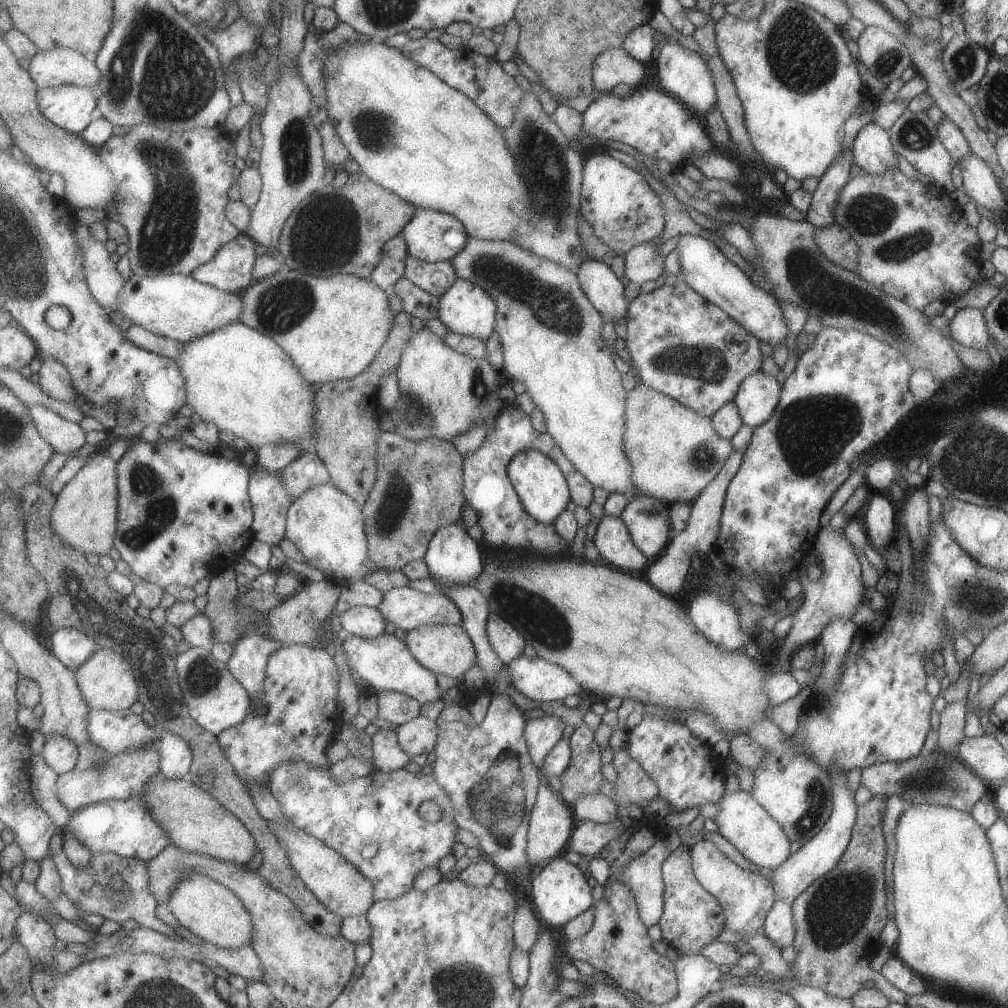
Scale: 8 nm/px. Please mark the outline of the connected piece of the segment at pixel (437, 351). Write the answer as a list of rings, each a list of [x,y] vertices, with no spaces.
[[[424,328],[414,334],[406,347],[400,370],[397,372],[401,394],[412,396],[423,408],[430,410],[434,437],[456,442],[474,426],[493,423],[502,416],[509,403],[499,402],[503,376],[488,359],[466,356],[452,348],[443,336]]]

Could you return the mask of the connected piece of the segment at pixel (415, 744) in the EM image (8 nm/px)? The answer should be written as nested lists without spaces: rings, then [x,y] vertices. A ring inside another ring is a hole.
[[[419,716],[399,728],[401,745],[414,757],[418,754],[432,754],[440,740],[438,721]]]

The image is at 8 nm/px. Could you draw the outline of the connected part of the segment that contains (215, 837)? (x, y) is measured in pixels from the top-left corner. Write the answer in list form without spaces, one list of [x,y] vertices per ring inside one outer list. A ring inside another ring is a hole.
[[[164,774],[156,776],[150,780],[142,798],[150,808],[152,816],[173,836],[174,844],[183,850],[210,854],[214,859],[236,864],[250,864],[258,854],[257,836],[254,836],[245,821],[190,778],[174,780]]]

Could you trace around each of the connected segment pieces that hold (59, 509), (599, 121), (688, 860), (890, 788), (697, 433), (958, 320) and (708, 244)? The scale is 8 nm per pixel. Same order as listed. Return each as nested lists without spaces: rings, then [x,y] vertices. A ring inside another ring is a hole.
[[[98,450],[59,494],[53,516],[54,530],[66,544],[86,554],[98,554],[101,557],[110,554],[112,548],[117,546],[121,515],[118,464],[108,450]]]
[[[640,87],[640,90],[636,89],[636,92],[625,97],[601,93],[583,112],[583,119],[584,134],[604,142],[628,144],[657,161],[666,158],[674,166],[688,163],[685,160],[686,154],[704,154],[713,145],[704,120],[664,90]]]
[[[680,846],[668,855],[662,864],[664,883],[663,913],[659,920],[662,938],[676,949],[681,956],[699,955],[702,948],[712,944],[726,930],[726,916],[721,904],[700,882],[693,869],[692,852],[686,846]]]
[[[939,747],[933,752],[918,754],[910,760],[882,762],[864,767],[861,783],[873,795],[880,794],[888,798],[893,795],[902,797],[906,807],[909,804],[934,804],[934,806],[955,808],[968,814],[981,798],[991,794],[990,784],[980,778],[957,756],[946,754]]]
[[[638,380],[634,390],[629,392],[626,404],[625,451],[633,464],[633,481],[639,493],[652,495],[666,504],[685,502],[691,504],[700,496],[710,482],[724,468],[734,448],[731,439],[718,436],[714,430],[713,418],[700,416],[692,408],[680,404],[671,396],[655,391]]]
[[[958,309],[949,327],[950,338],[964,346],[984,349],[990,344],[987,320],[980,309]]]
[[[685,234],[678,238],[676,248],[678,258],[680,258],[681,271],[679,279],[684,280],[688,286],[691,286],[698,294],[702,294],[706,300],[716,304],[722,310],[725,310],[736,323],[742,324],[748,332],[751,332],[756,338],[770,344],[774,349],[776,345],[786,344],[786,338],[789,328],[784,320],[784,312],[779,300],[770,292],[760,288],[748,278],[748,276],[732,261],[730,261],[711,241],[703,237],[697,237]]]

